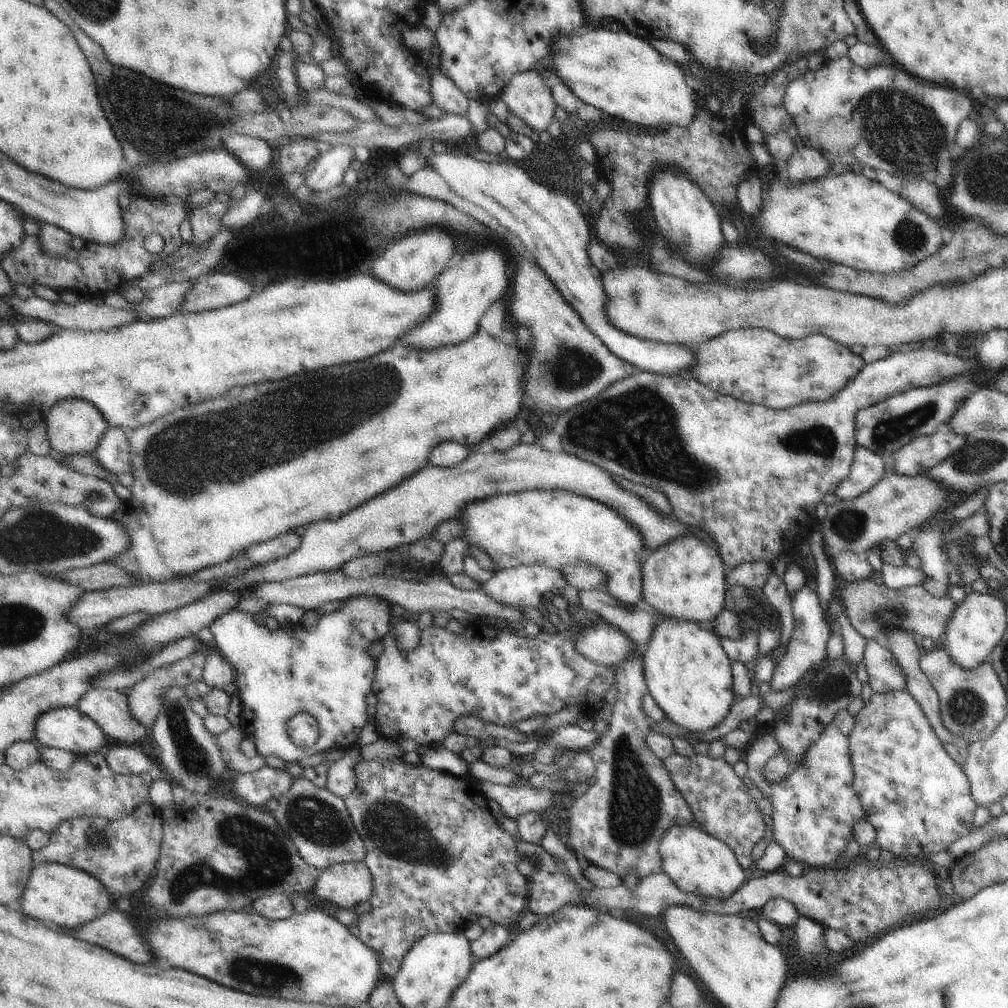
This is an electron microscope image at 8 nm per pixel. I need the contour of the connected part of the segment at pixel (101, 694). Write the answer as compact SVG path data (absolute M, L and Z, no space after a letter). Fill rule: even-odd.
M101 687L88 690L76 707L90 716L108 738L137 746L150 733L149 727L132 718L128 696L118 690Z

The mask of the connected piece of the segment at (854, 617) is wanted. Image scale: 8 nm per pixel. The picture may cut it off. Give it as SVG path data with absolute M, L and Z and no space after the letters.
M872 578L860 580L860 582L842 582L842 586L836 590L838 600L842 600L842 612L850 620L860 636L865 639L878 639L888 630L906 630L912 632L917 638L932 638L939 643L947 629L947 624L954 608L957 606L947 594L942 598L932 596L922 586L908 586L892 590L885 584L878 584Z

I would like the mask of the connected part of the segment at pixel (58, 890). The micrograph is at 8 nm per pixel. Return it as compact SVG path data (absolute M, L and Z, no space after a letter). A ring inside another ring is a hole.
M40 862L33 866L31 876L22 896L22 910L38 920L50 920L66 930L76 930L109 910L110 894L100 880L86 870L80 870L58 862Z

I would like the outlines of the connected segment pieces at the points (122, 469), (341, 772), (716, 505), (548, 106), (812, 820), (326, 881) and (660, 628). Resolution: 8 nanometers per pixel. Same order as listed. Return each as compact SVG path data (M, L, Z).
M109 427L102 435L96 448L99 462L106 470L116 474L116 476L132 472L129 435L127 429Z
M359 746L347 750L344 758L340 758L329 766L325 788L346 800L356 788L355 766L360 759L361 749Z
M936 350L900 351L892 354L892 356L886 356L886 358L878 360L878 362L874 362L874 364L865 364L864 368L860 370L860 374L856 378L852 378L846 384L846 388L842 388L832 400L828 400L828 402L804 402L800 406L792 406L792 408L786 408L786 410L772 410L759 404L746 404L746 402L728 395L716 394L714 390L710 390L710 388L698 382L694 377L660 376L660 374L636 371L632 376L614 382L610 388L607 388L597 397L591 398L581 405L574 406L574 408L570 408L564 414L560 414L560 418L554 424L554 433L560 437L564 452L574 454L578 458L582 457L582 460L590 462L590 464L598 464L600 468L604 468L604 470L608 470L608 472L612 472L616 476L624 476L624 478L628 478L634 484L652 486L654 490L664 494L673 508L674 516L682 524L686 524L693 531L703 531L708 537L712 537L711 540L714 541L714 544L719 549L726 574L730 574L732 570L736 570L735 568L741 564L753 561L765 561L772 568L778 561L780 562L783 556L791 557L790 561L785 561L786 568L788 568L788 566L794 566L792 556L795 554L794 550L796 550L798 544L801 543L800 540L805 540L806 536L818 526L815 513L818 504L822 502L822 498L826 494L834 494L840 484L848 478L854 456L854 448L857 446L854 426L856 424L856 412L872 408L878 402L884 402L884 400L888 400L892 396L904 394L904 392L914 390L914 388L932 388L932 386L936 386L936 384L940 384L940 382L944 382L944 380L948 380L952 376L958 376L958 374L978 376L976 368L982 368L982 366L978 366L976 356L978 354L974 354L972 360L962 360L958 356L942 354L942 352L936 352Z
M534 68L518 72L498 96L506 103L510 114L524 120L538 133L552 124L557 106L551 89L544 83L544 77L545 74Z
M844 709L836 713L824 732L809 742L806 760L786 776L780 784L772 784L764 778L764 766L780 752L780 744L774 738L774 729L758 728L756 742L746 753L748 774L754 787L762 792L763 797L772 805L772 830L769 837L780 844L788 860L802 862L813 867L824 867L836 862L854 838L853 828L865 818L864 808L854 790L854 770L850 760L850 732L854 728L855 717Z
M365 862L336 863L321 871L311 895L315 903L329 901L342 909L352 910L361 902L370 900L372 888L372 874Z
M657 614L658 624L654 626L654 632L643 648L643 670L645 681L650 696L656 700L656 704L664 710L672 722L676 722L682 728L688 728L691 732L708 732L716 728L734 701L732 661L728 658L716 633L704 630L699 623L690 620L677 620Z

